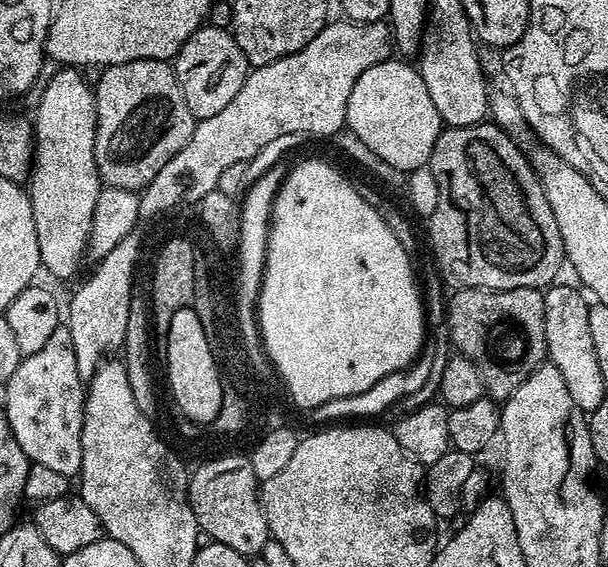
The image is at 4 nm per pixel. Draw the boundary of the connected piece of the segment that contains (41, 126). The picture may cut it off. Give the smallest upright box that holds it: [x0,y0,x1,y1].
[29,67,101,280]

